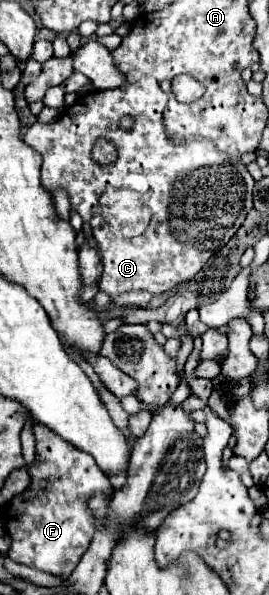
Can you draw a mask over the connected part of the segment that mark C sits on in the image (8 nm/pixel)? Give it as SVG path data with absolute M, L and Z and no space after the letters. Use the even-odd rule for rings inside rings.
M143 77L139 81L133 81L133 83L125 83L121 87L115 87L115 89L107 89L107 91L89 91L89 93L83 93L77 103L69 109L63 111L63 115L55 121L55 123L49 123L49 125L43 125L43 123L35 123L27 129L25 133L25 143L31 145L35 151L39 151L43 155L43 167L41 167L41 181L43 181L43 187L53 193L55 187L63 187L67 193L69 193L69 199L71 199L71 207L75 211L79 211L79 215L83 217L83 221L91 221L93 219L93 237L97 239L99 243L99 249L101 249L101 257L103 257L103 275L99 279L99 289L105 291L111 299L115 299L119 293L123 291L139 291L139 289L147 289L149 293L153 295L161 295L169 289L173 289L175 285L183 283L183 281L191 281L201 269L203 265L209 261L209 257L213 257L219 249L223 249L223 245L229 243L229 239L237 233L237 229L241 227L241 223L245 221L247 213L251 211L253 207L253 199L251 199L251 193L253 193L253 177L249 175L247 167L243 163L235 163L231 161L225 153L221 153L211 141L207 139L201 139L201 137L189 137L189 139L177 139L177 137L171 137L167 131L165 131L165 123L163 123L163 111L167 107L167 95L159 89L157 81L153 77ZM123 117L131 117L133 119L133 127L129 131L125 131L121 127L121 119ZM97 139L107 139L111 141L115 147L117 147L117 161L113 165L95 165L93 163L93 143Z

